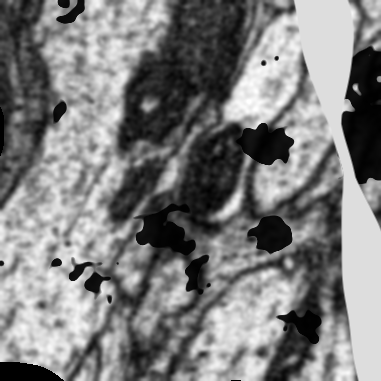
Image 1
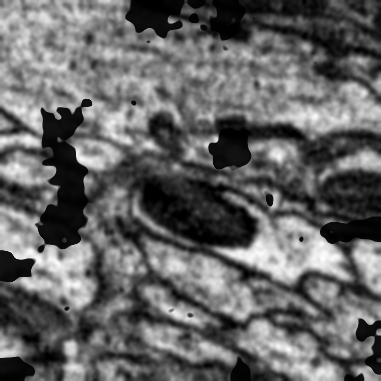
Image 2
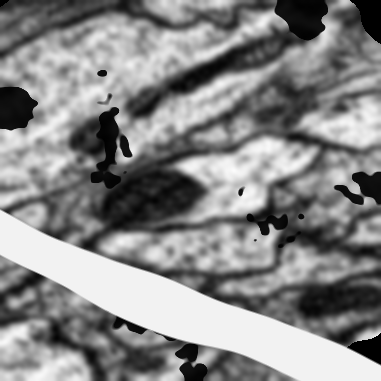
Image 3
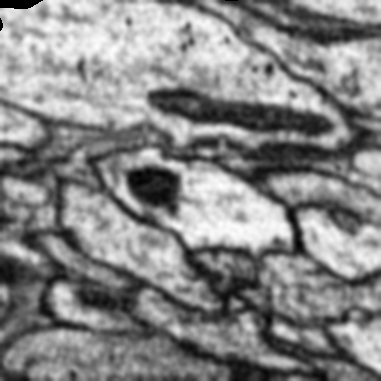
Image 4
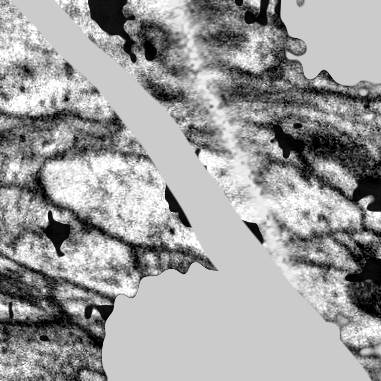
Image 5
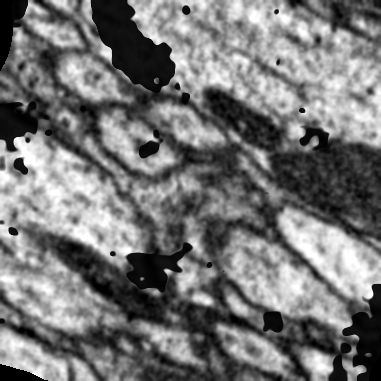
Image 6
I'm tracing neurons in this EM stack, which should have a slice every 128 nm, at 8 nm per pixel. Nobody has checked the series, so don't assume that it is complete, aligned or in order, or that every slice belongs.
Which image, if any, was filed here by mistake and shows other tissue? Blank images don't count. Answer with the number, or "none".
none

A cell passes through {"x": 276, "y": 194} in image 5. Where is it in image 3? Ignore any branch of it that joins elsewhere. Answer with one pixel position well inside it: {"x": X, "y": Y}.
{"x": 360, "y": 120}

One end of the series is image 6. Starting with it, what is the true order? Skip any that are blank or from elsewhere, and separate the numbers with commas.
6, 1, 2, 3, 4, 5

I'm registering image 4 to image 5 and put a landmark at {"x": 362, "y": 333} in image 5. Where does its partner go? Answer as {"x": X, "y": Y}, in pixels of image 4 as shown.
{"x": 374, "y": 357}

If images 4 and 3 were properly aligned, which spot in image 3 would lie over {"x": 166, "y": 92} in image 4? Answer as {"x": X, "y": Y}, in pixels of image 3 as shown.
{"x": 86, "y": 121}

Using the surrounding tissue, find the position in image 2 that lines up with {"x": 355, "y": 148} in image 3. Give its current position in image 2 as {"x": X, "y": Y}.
{"x": 349, "y": 291}

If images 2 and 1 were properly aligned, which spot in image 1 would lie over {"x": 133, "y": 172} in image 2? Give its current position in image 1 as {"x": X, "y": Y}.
{"x": 148, "y": 253}

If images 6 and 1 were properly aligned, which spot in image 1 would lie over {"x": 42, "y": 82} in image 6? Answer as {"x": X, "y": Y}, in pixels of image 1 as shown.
{"x": 134, "y": 358}

